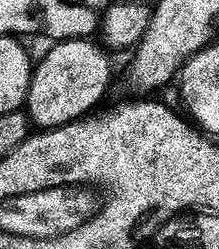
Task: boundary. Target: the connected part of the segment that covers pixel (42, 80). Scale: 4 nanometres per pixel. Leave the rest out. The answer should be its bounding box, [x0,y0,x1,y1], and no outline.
[24,39,109,130]

